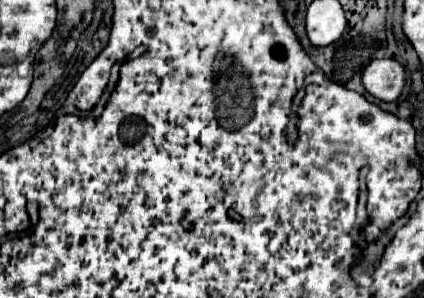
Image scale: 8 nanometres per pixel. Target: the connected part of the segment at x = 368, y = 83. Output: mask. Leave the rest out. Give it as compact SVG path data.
M372 59L362 71L364 89L372 97L386 103L398 99L404 83L406 83L404 67L394 59Z

